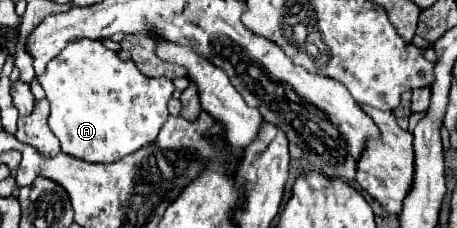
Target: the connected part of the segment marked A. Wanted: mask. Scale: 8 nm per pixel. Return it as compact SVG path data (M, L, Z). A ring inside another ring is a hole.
M75 41L67 45L51 63L45 75L39 77L51 103L49 127L61 141L61 151L91 163L115 163L137 149L149 145L157 139L163 123L169 119L167 103L175 91L171 79L167 77L147 77L133 61L121 61L115 51L103 47L101 41Z

